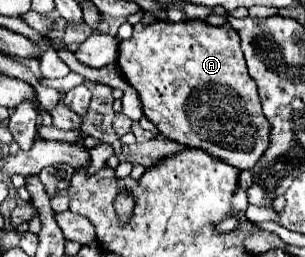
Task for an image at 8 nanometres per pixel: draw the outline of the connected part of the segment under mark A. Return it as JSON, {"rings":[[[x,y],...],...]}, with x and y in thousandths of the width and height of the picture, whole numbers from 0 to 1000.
{"rings":[[[544,78],[498,93],[452,86],[439,93],[433,148],[393,163],[387,257],[420,327],[459,366],[472,451],[557,545],[662,576],[787,661],[826,654],[872,591],[885,482],[872,482],[872,459],[859,451],[852,374],[813,288],[787,187],[787,140],[748,86],[728,101],[689,101],[669,78],[597,78],[577,93]]]}

